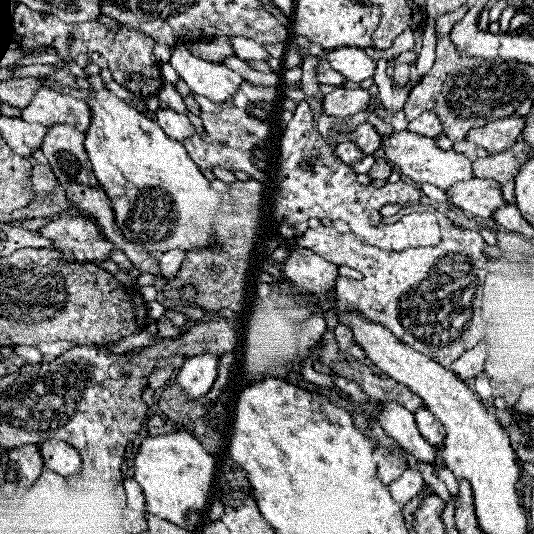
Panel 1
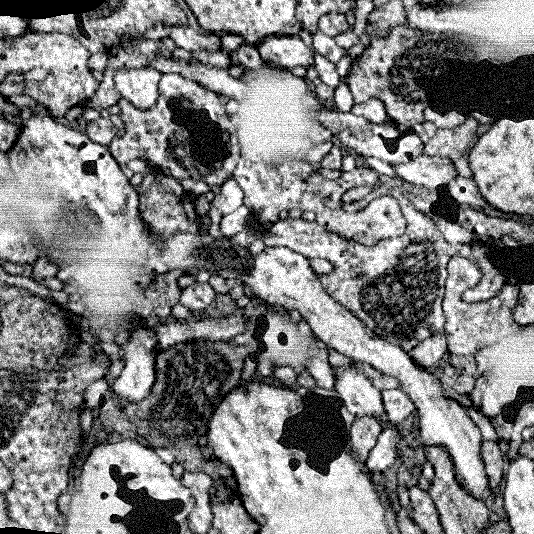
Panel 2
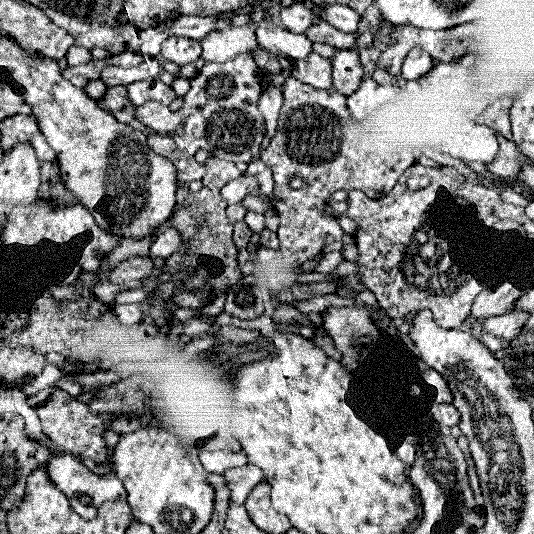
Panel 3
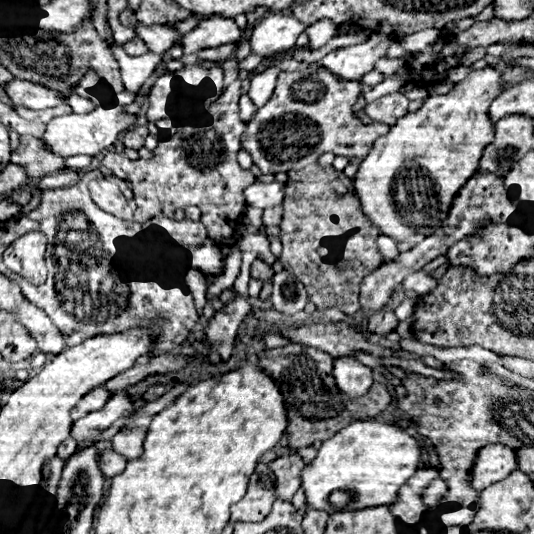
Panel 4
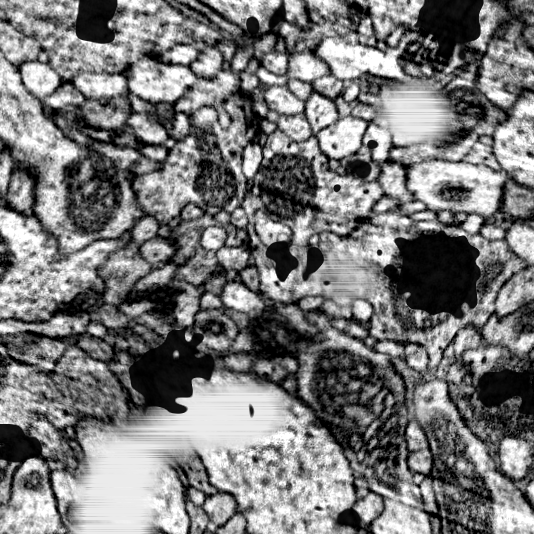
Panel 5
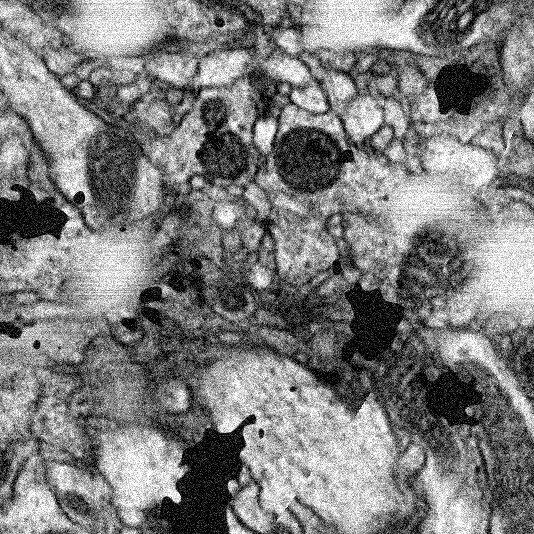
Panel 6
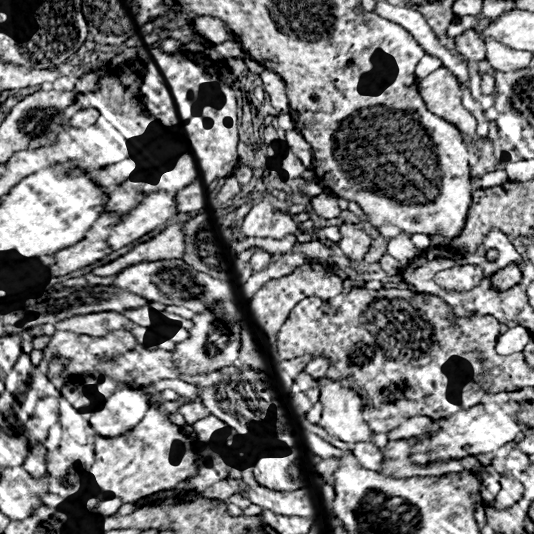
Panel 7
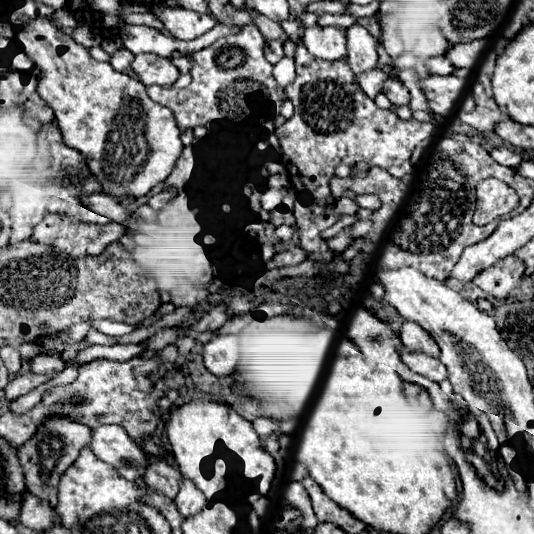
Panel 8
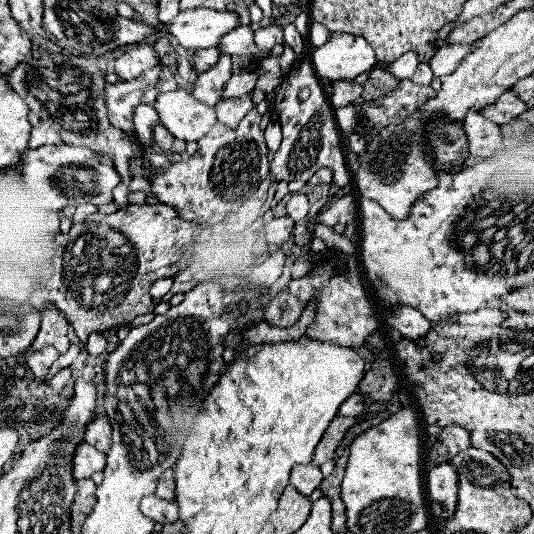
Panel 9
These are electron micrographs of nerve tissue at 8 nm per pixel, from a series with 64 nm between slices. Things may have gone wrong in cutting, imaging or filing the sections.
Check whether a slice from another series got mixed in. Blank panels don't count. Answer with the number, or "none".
7

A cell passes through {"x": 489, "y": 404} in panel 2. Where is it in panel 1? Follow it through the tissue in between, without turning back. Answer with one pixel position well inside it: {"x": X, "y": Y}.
{"x": 533, "y": 402}

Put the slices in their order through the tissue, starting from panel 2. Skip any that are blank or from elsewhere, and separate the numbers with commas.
2, 1, 4, 8, 3, 6, 5, 9

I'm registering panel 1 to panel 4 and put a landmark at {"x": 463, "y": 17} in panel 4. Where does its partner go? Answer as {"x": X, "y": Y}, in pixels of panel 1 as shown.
{"x": 111, "y": 20}

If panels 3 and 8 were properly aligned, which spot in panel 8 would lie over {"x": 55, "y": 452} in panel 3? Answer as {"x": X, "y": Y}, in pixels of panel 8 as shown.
{"x": 101, "y": 420}

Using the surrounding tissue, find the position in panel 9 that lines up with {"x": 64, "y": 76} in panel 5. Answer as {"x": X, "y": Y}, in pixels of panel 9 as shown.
{"x": 421, "y": 62}

